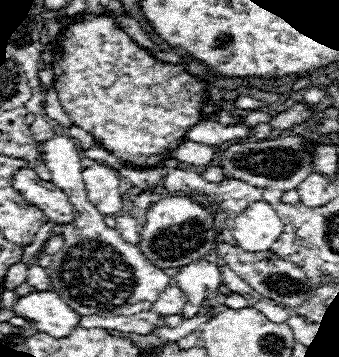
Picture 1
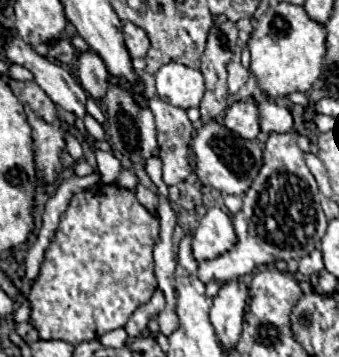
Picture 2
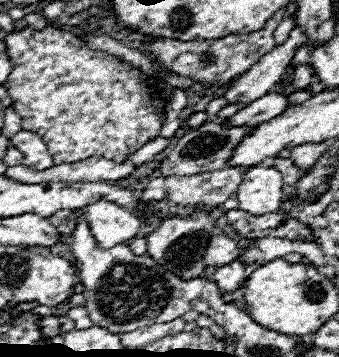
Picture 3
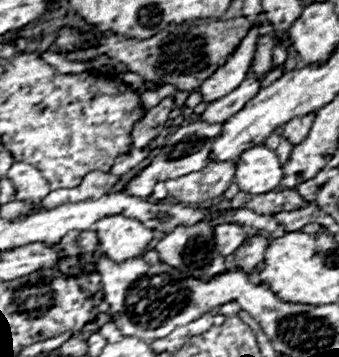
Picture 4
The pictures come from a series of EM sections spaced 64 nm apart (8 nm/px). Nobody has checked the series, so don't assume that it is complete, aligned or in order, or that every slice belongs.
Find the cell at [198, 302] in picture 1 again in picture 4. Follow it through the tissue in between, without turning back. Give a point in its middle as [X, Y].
[229, 237]

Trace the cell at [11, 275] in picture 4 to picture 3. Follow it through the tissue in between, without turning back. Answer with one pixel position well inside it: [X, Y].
[32, 230]

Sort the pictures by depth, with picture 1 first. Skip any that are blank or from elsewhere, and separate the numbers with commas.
1, 2, 3, 4

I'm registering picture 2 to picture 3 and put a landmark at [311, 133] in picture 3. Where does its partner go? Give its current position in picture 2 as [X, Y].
[119, 39]

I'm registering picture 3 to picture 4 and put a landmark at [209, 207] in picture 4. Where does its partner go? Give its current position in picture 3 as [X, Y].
[202, 214]

